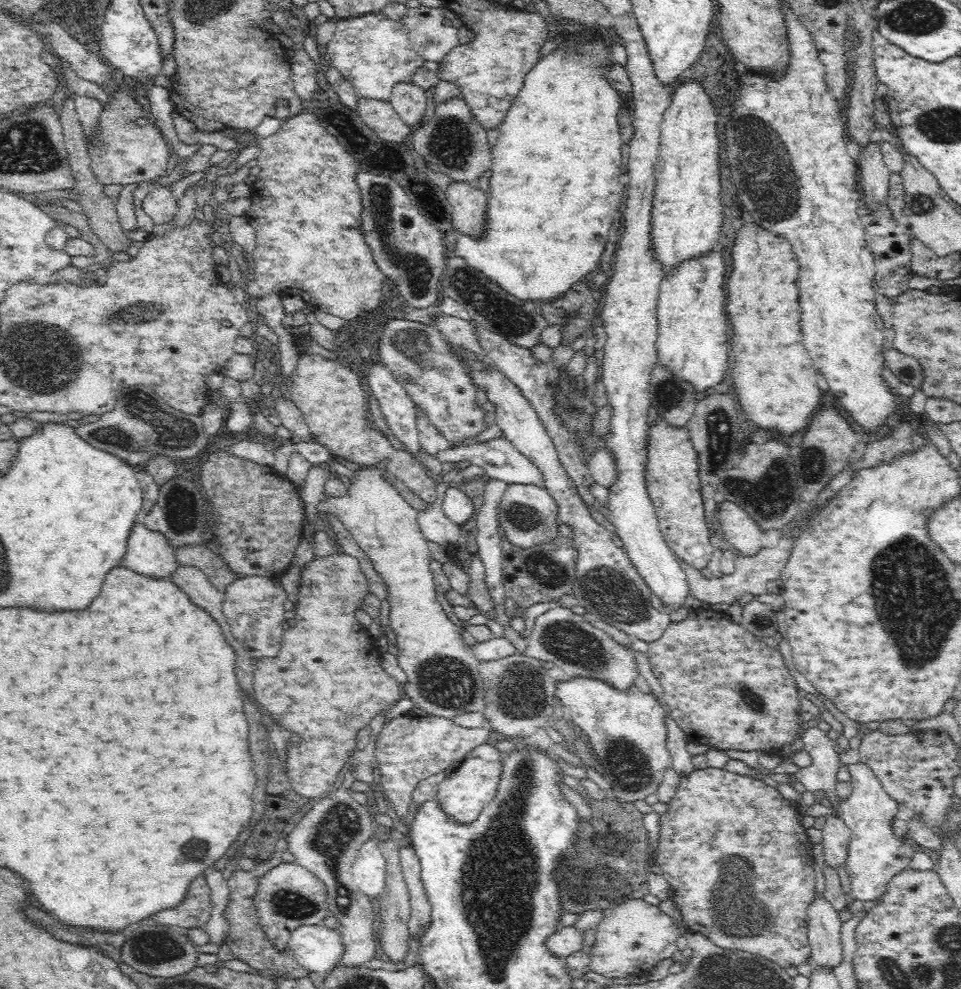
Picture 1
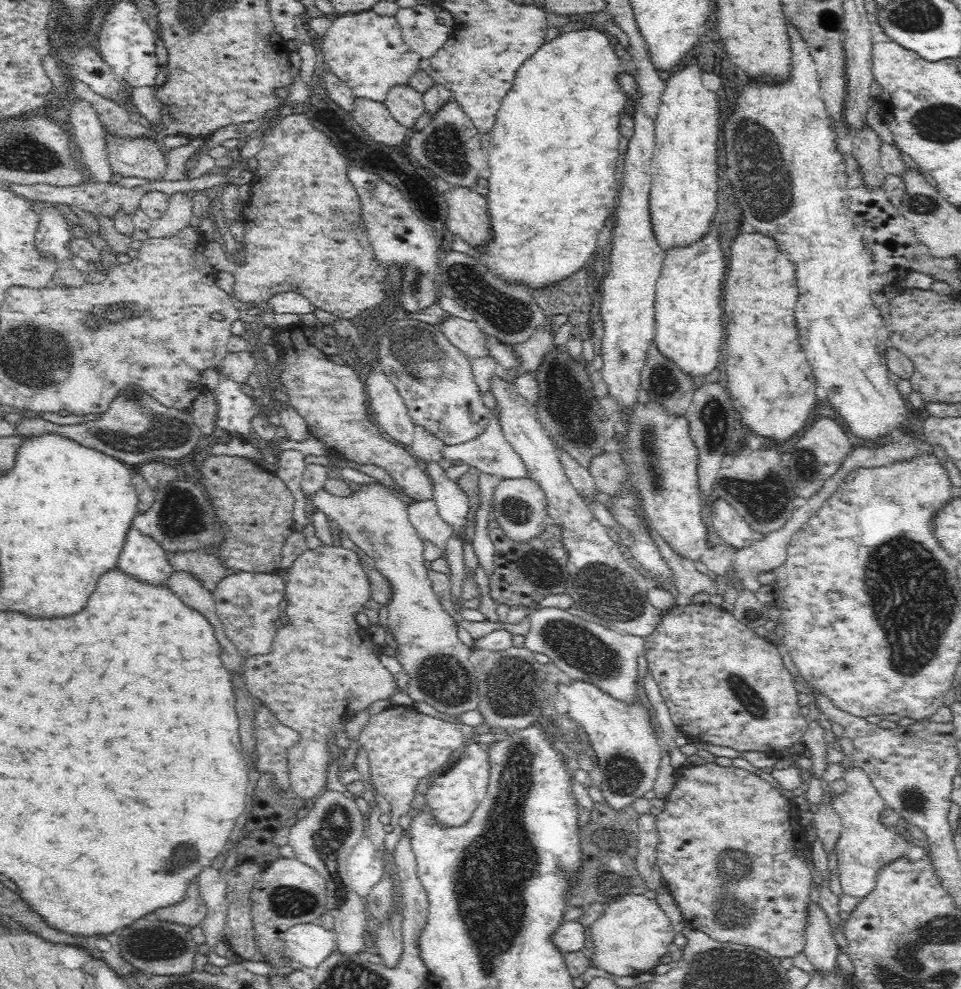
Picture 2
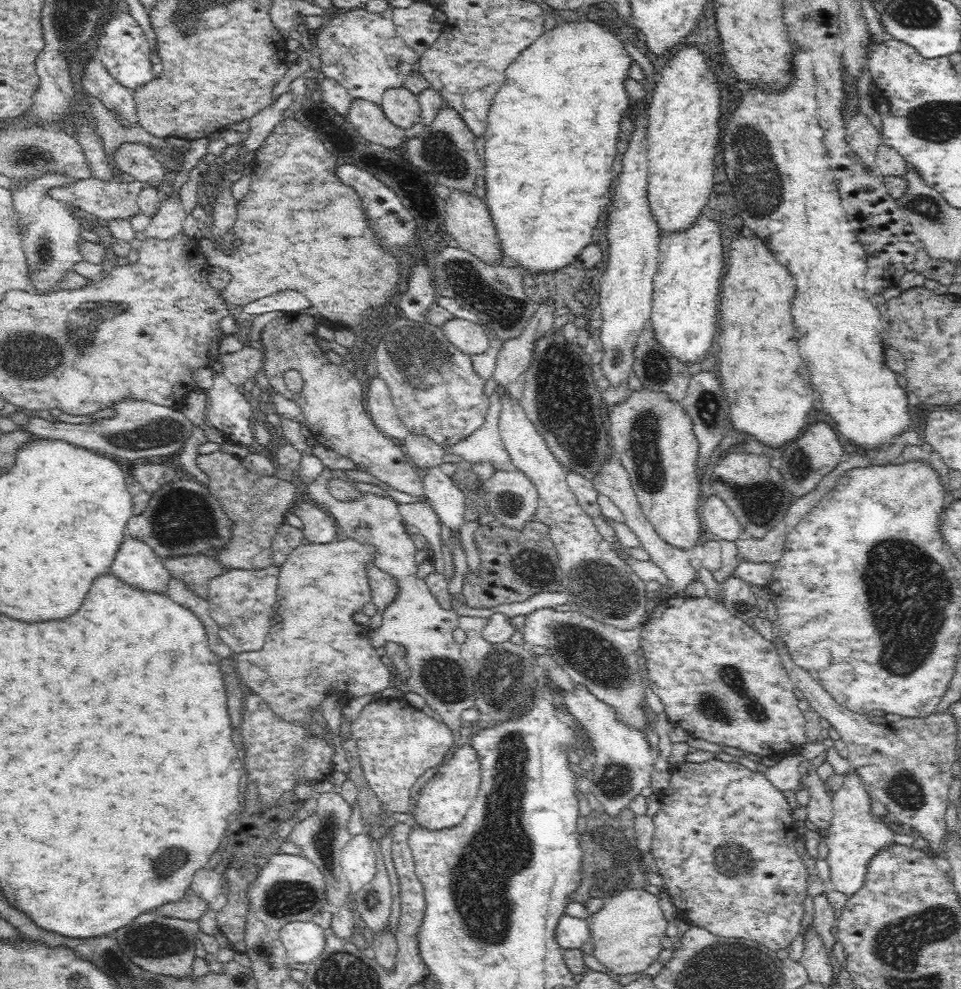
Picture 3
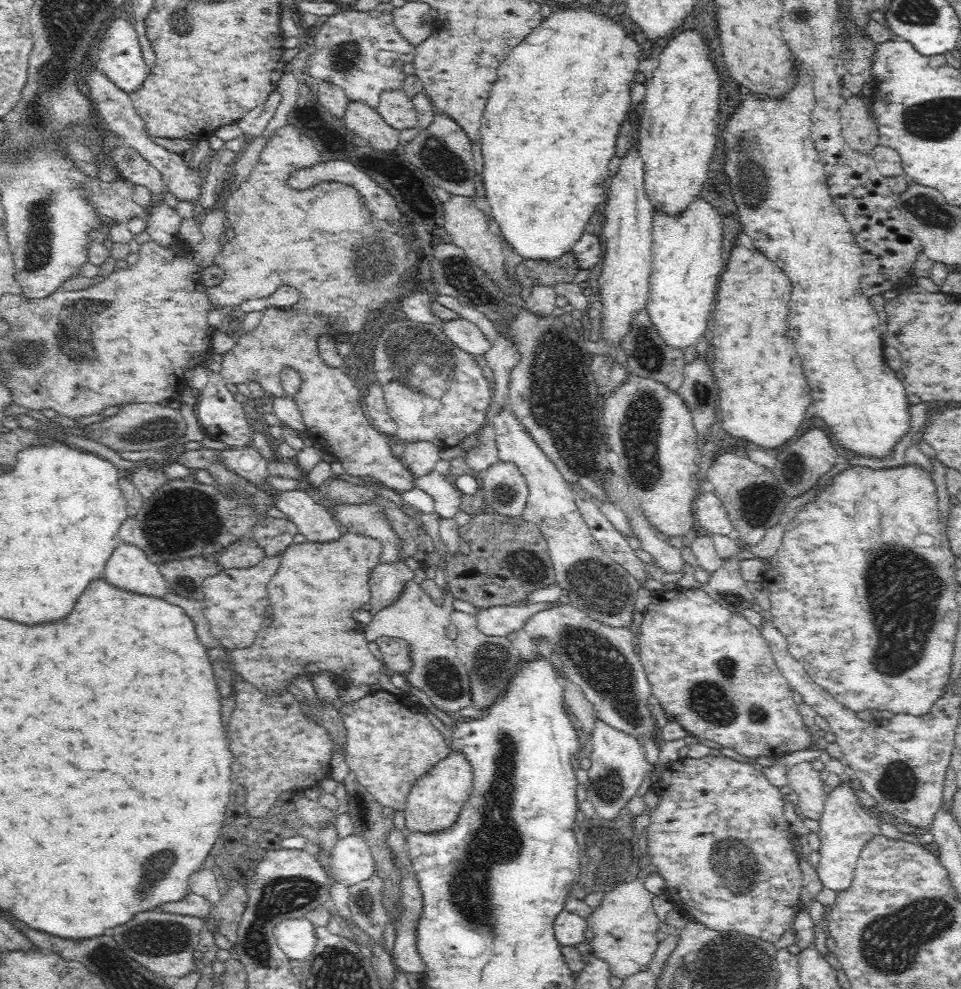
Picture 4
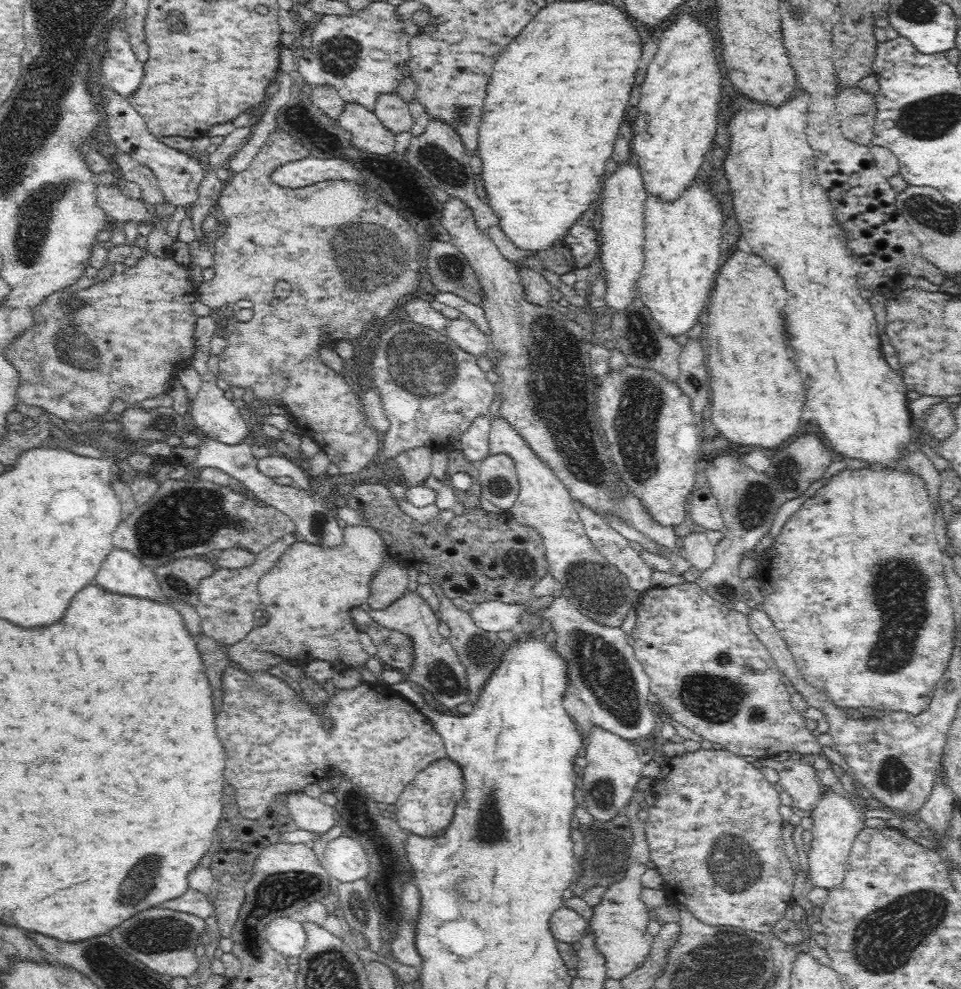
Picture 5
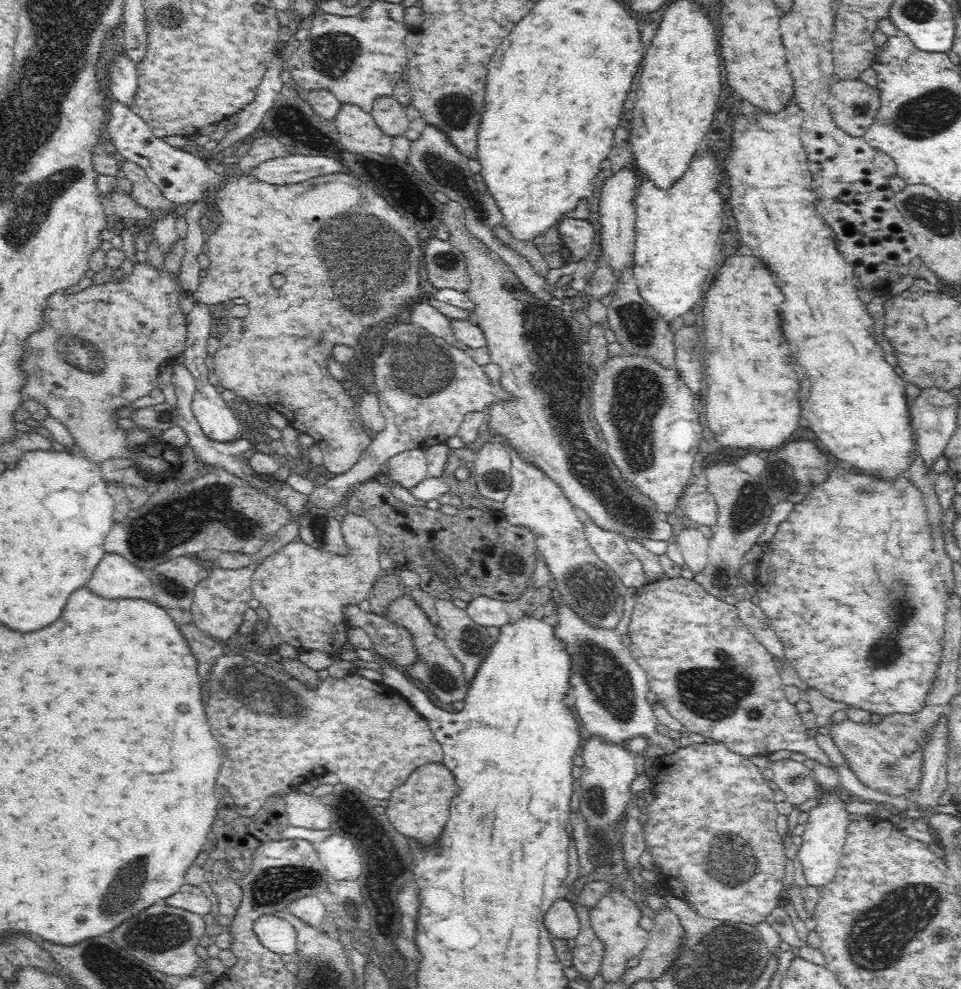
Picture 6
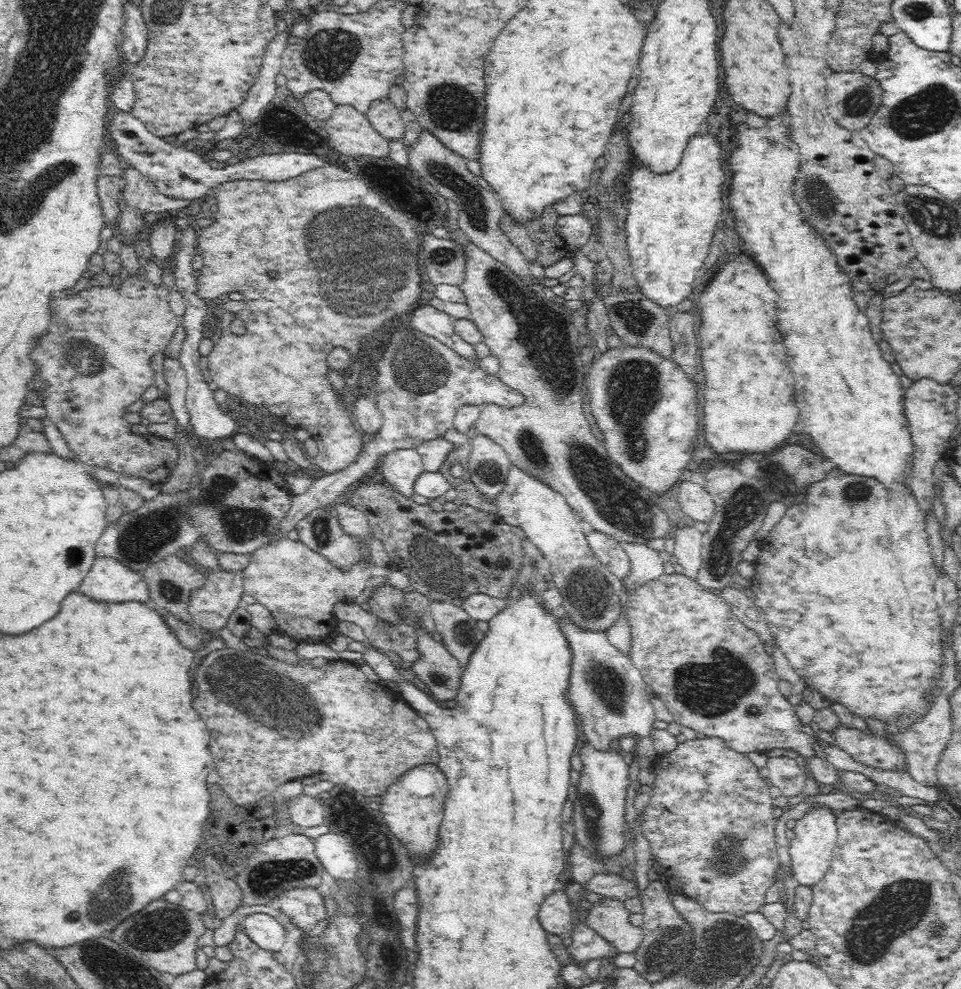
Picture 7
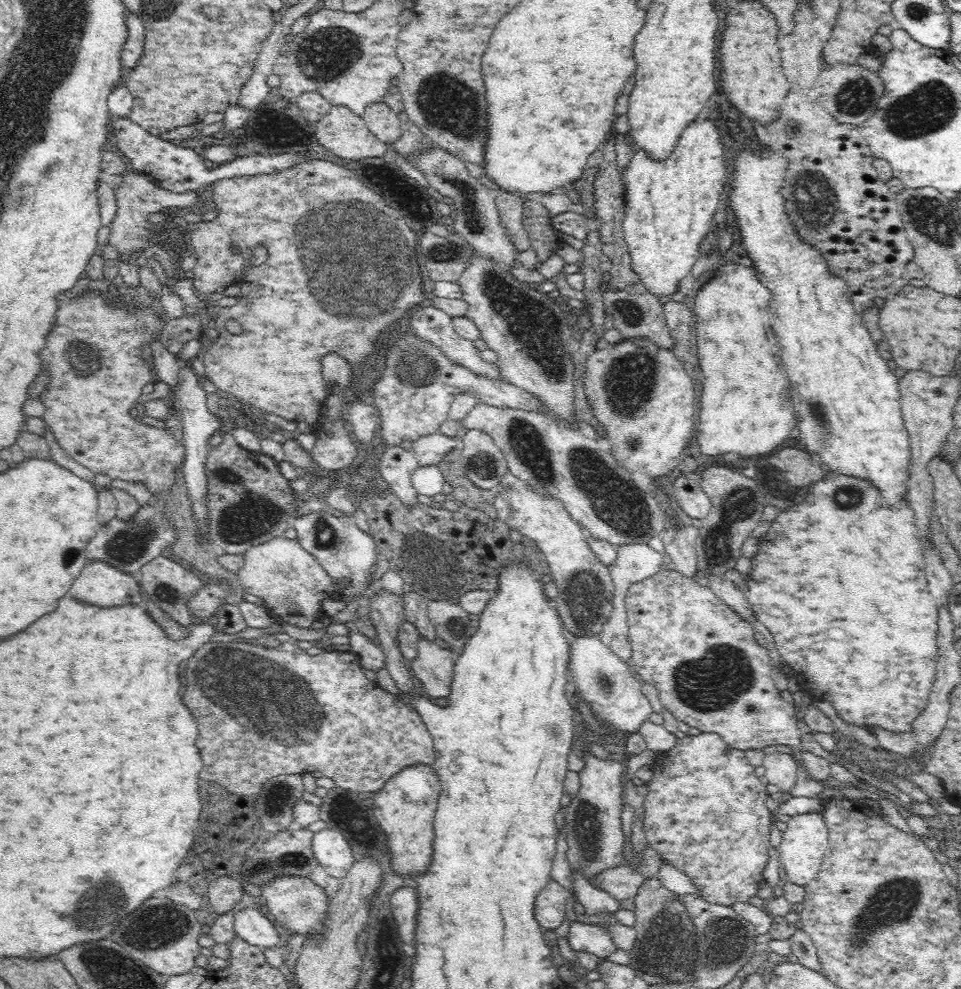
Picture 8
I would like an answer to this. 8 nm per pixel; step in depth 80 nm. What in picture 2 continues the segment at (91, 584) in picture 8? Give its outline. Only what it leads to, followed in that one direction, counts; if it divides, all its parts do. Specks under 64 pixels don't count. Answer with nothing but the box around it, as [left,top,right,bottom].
[115,530,175,587]

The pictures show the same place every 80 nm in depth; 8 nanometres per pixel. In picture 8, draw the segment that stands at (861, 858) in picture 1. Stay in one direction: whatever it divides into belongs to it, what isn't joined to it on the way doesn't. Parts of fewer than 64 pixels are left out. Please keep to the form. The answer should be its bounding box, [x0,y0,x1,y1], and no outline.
[777,812,826,886]

